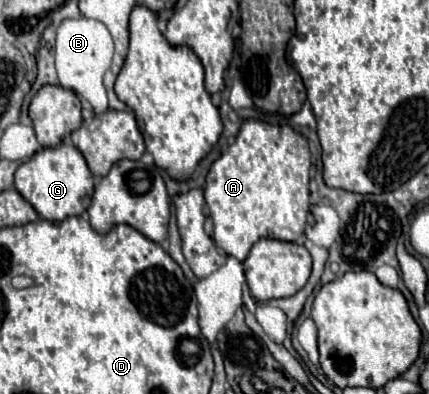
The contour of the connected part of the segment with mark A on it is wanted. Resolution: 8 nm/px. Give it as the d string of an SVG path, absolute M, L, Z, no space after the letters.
M259 120L243 122L237 140L225 154L221 154L209 174L205 184L205 200L215 224L213 240L229 256L243 262L249 256L251 246L261 238L273 238L283 242L297 242L303 236L307 216L309 216L309 168L311 150L307 140L289 126L271 126Z

